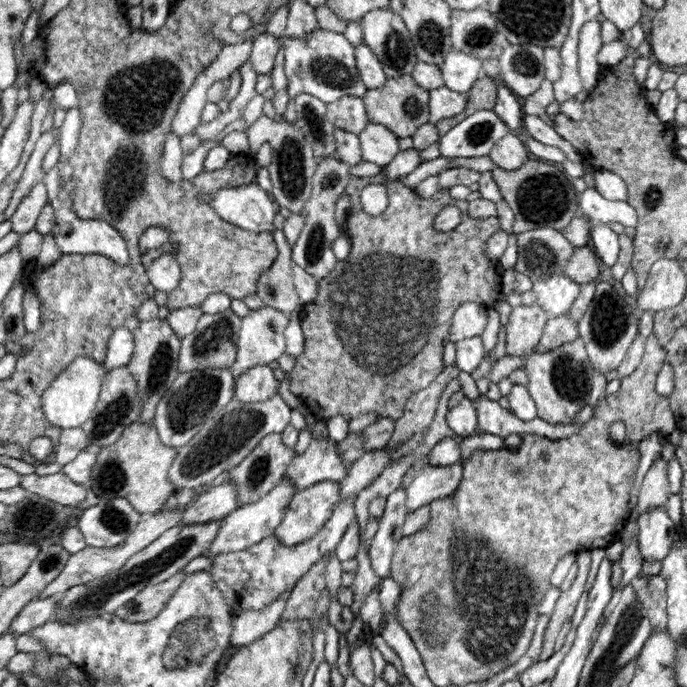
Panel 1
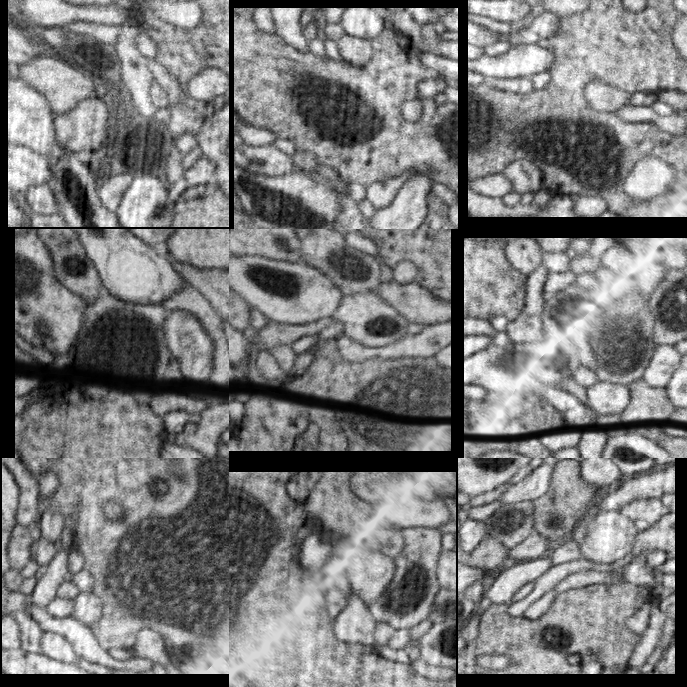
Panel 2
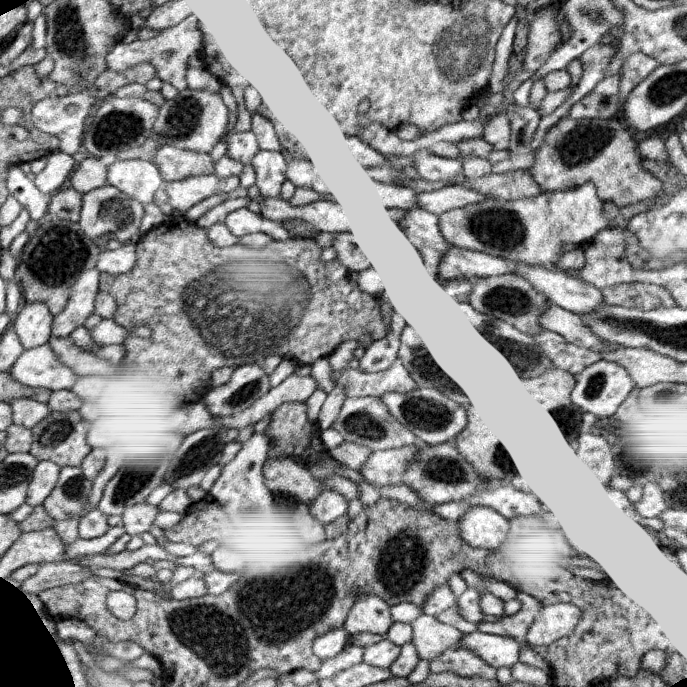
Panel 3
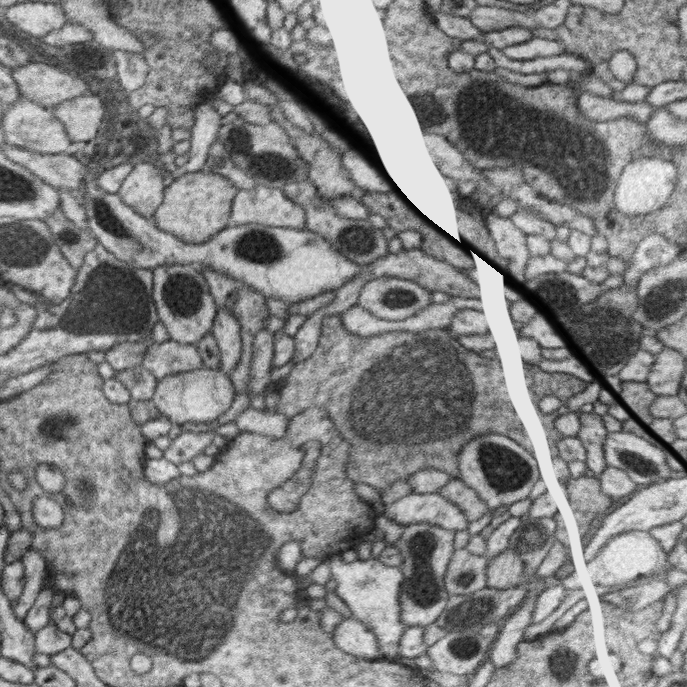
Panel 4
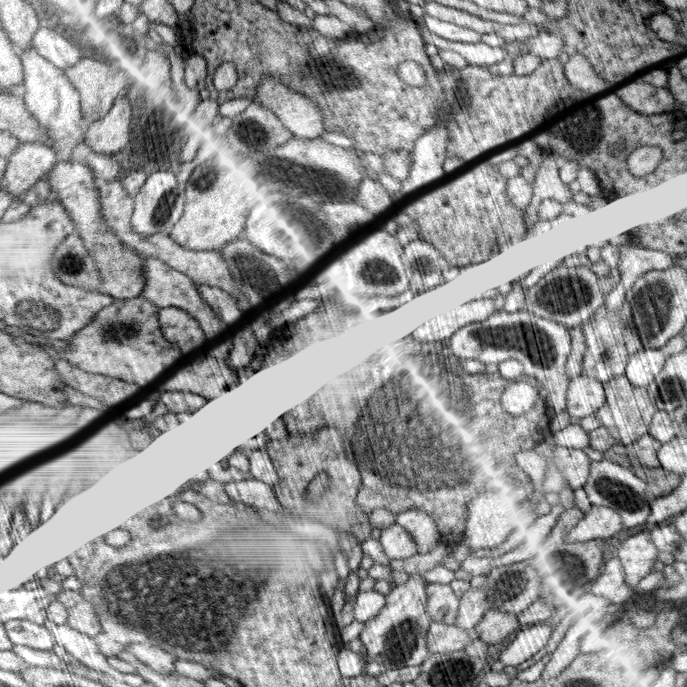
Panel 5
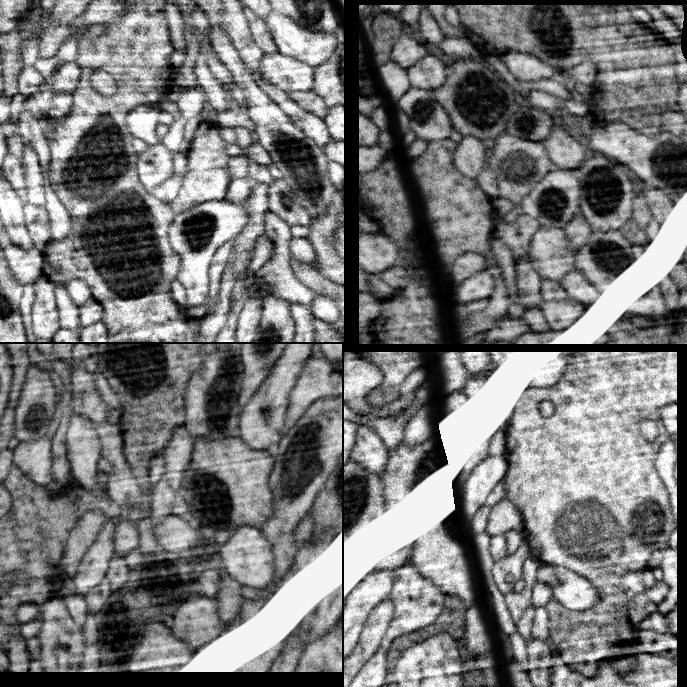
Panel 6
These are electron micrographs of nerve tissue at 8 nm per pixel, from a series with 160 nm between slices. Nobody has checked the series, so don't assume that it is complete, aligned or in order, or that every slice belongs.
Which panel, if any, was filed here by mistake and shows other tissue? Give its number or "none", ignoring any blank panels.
none

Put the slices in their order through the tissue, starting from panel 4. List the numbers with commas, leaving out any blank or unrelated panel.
4, 2, 5, 1, 3, 6

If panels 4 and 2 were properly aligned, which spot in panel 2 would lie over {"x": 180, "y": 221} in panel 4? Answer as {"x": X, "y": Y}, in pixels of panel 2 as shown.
{"x": 189, "y": 251}

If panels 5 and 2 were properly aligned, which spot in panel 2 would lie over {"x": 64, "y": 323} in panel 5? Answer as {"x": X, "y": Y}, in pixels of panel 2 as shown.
{"x": 73, "y": 336}

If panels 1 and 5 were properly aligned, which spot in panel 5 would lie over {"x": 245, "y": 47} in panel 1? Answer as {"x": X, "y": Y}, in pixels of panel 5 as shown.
{"x": 650, "y": 232}

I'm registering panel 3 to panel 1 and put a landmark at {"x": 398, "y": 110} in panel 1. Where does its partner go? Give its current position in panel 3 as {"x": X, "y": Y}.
{"x": 60, "y": 442}

